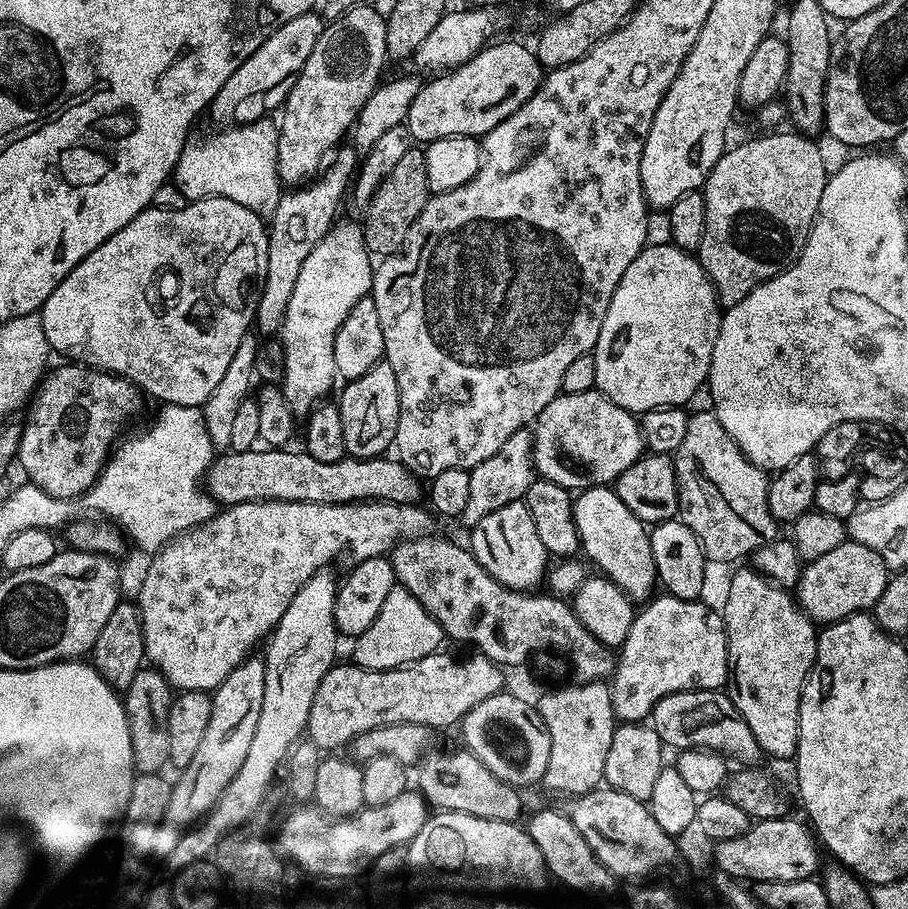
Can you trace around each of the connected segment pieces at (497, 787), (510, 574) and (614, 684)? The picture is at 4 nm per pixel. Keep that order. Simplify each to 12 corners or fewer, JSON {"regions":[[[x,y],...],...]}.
{"regions":[[[436,752],[418,765],[433,809],[515,824],[521,789],[475,754]],[[523,500],[470,529],[472,557],[502,586],[545,583],[550,557]],[[667,594],[637,611],[610,677],[620,722],[728,682],[723,615]]]}

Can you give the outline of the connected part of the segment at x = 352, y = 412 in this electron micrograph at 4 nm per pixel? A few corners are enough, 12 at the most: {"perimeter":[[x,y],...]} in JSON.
{"perimeter":[[386,362],[338,397],[346,453],[385,455],[398,430],[398,382]]}

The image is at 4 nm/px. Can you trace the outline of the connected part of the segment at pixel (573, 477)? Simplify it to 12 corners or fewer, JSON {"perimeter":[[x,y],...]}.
{"perimeter":[[599,390],[536,417],[532,461],[569,490],[611,485],[645,452]]}

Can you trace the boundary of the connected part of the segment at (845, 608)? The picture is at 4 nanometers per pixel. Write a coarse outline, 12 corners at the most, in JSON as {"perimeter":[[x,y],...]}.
{"perimeter":[[847,540],[801,569],[794,596],[827,626],[873,609],[889,579]]}

